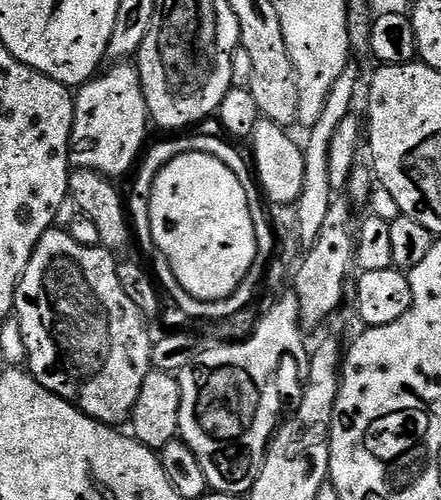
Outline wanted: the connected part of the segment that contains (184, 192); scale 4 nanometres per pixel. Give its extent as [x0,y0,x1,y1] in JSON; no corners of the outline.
[148,150,258,300]

